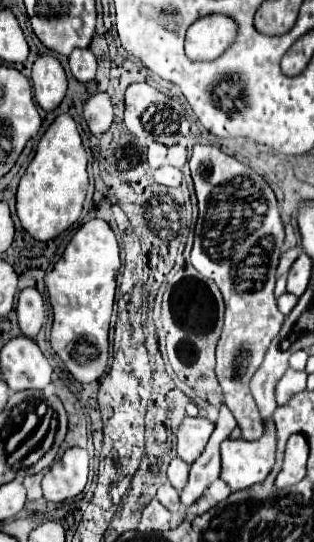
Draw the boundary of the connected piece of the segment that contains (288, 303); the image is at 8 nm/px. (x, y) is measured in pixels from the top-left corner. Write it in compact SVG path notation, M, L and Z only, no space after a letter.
M284 293L282 297L278 297L278 307L284 315L288 315L296 303L298 303L298 297L292 295L292 293Z

